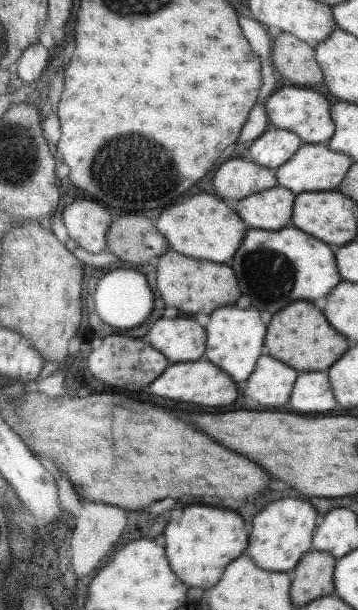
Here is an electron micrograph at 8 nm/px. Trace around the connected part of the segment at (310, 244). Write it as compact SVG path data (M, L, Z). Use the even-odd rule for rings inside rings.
M294 227L280 231L250 229L244 235L240 249L232 257L232 269L236 273L242 295L248 295L252 299L250 305L262 313L264 323L268 323L270 315L286 307L290 301L320 299L328 295L342 280L334 263L332 247L328 249L327 243L322 243Z

